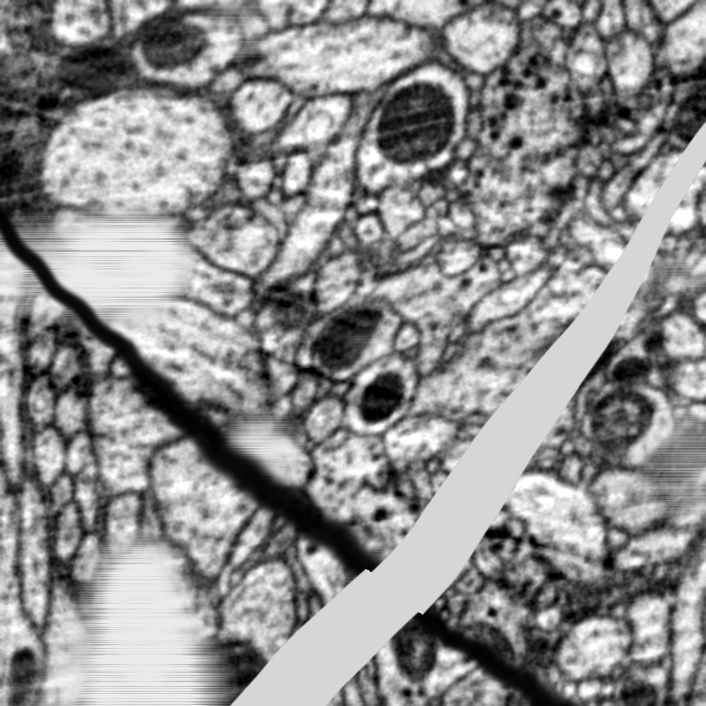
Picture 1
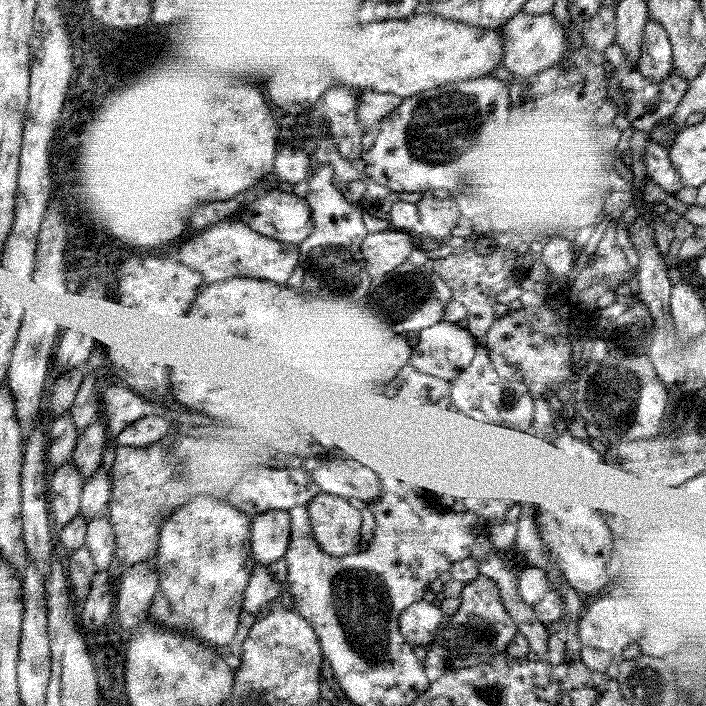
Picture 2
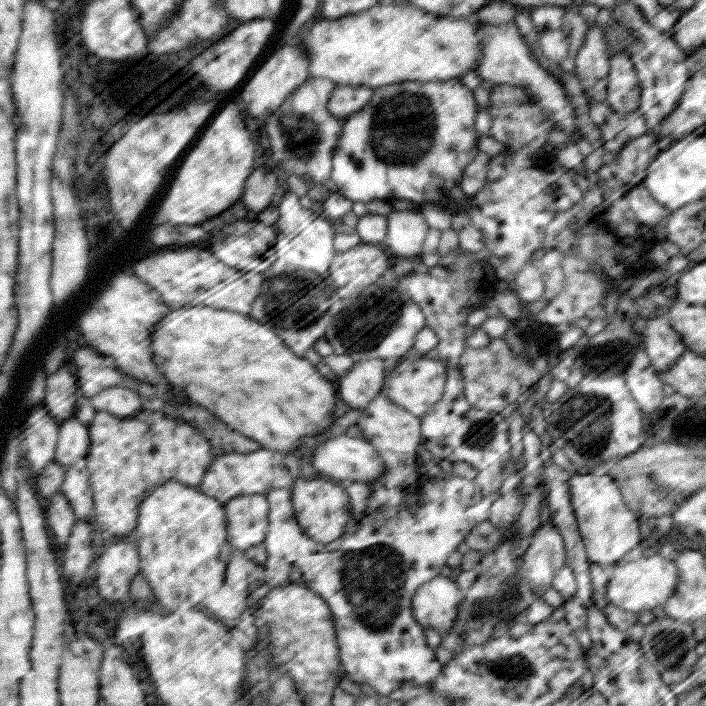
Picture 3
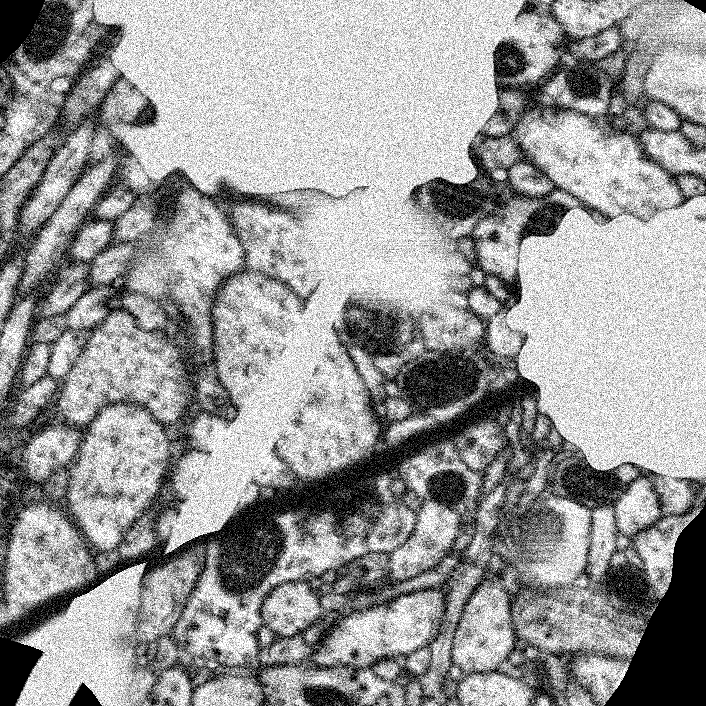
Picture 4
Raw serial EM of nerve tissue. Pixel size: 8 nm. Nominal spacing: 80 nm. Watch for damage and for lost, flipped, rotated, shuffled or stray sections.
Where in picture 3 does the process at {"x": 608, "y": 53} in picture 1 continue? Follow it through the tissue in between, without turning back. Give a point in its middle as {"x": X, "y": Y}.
{"x": 623, "y": 97}

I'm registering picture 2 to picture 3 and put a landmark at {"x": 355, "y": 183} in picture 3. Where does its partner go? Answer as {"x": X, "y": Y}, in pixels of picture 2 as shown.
{"x": 390, "y": 175}

